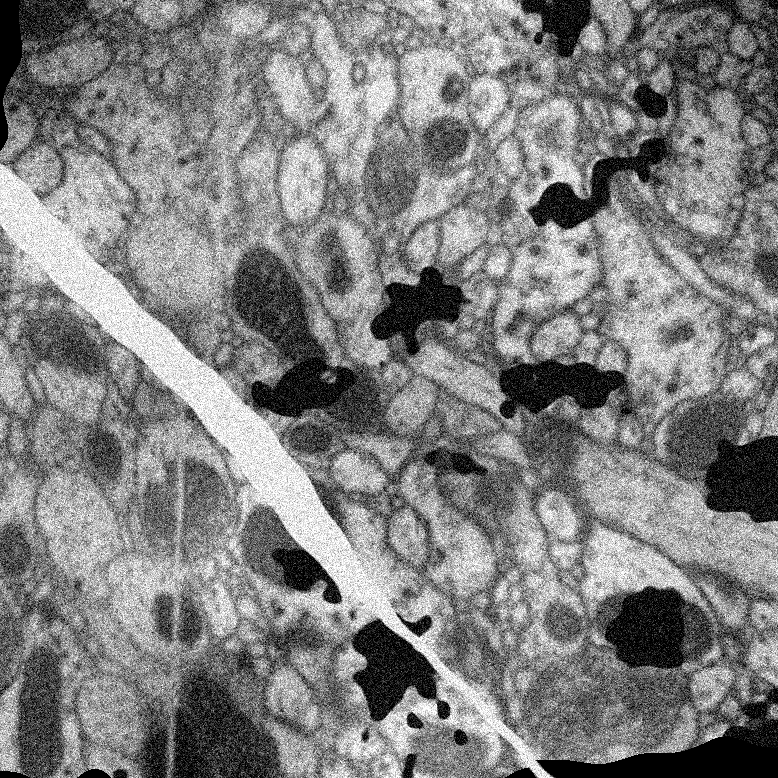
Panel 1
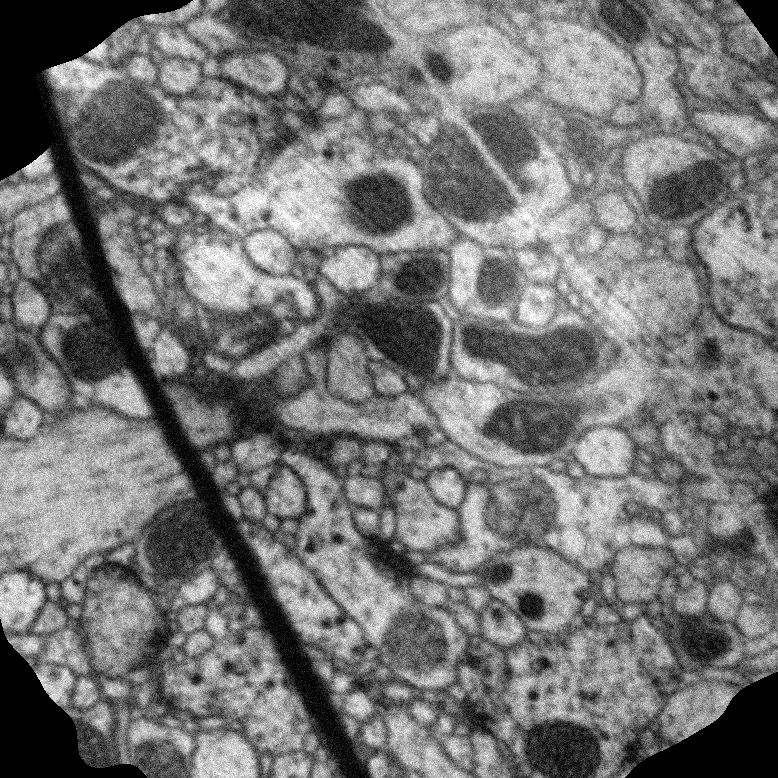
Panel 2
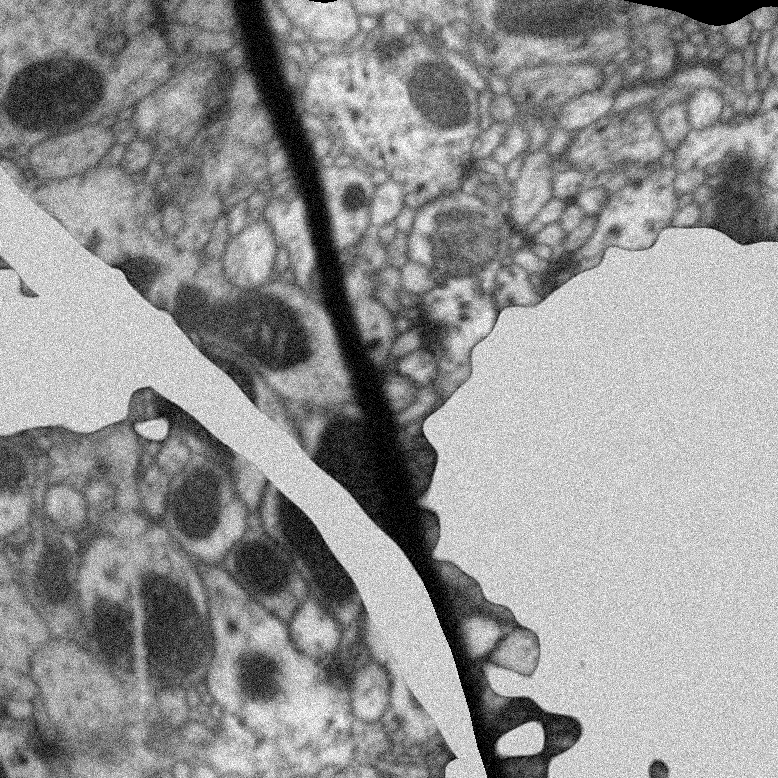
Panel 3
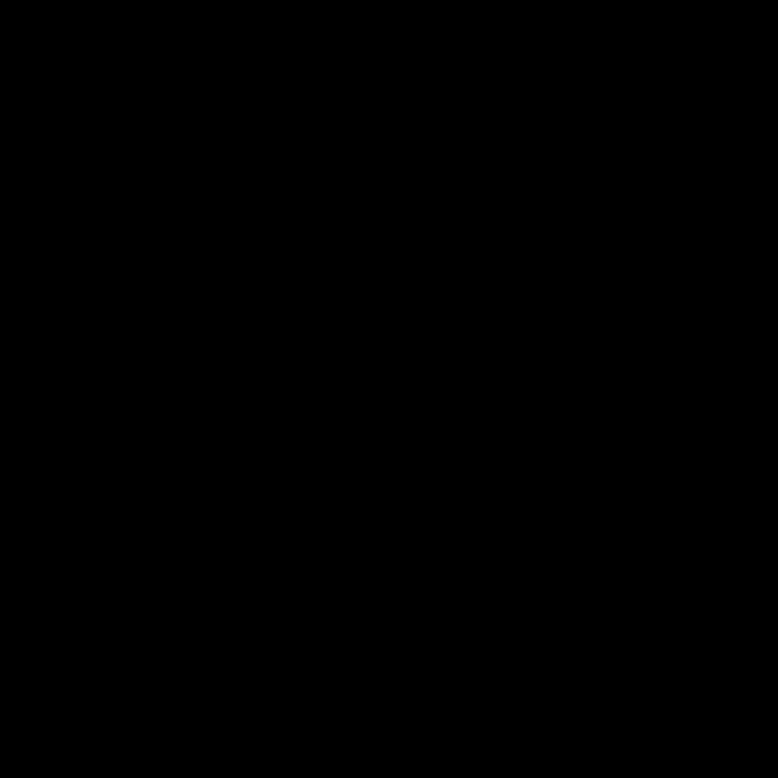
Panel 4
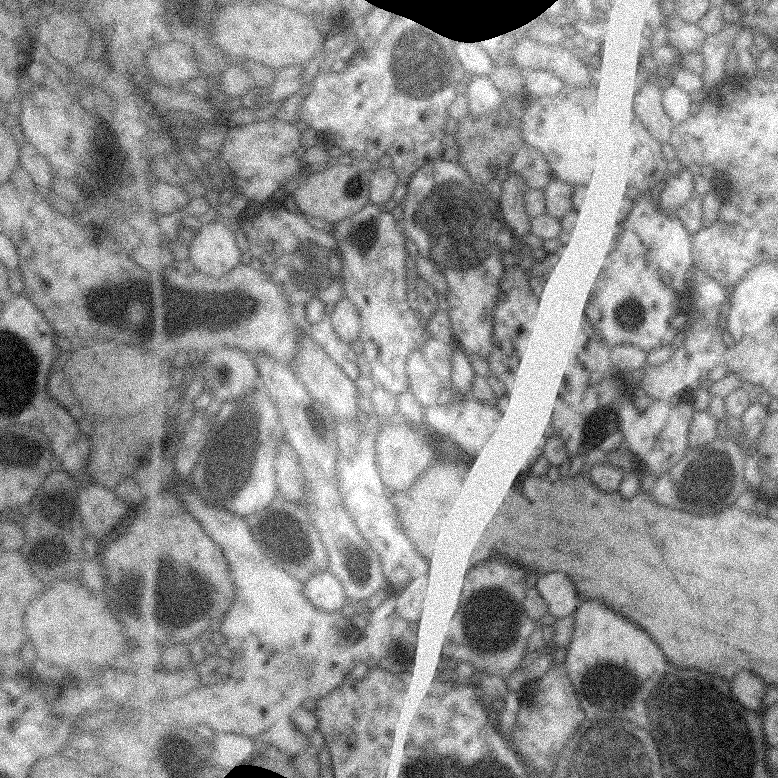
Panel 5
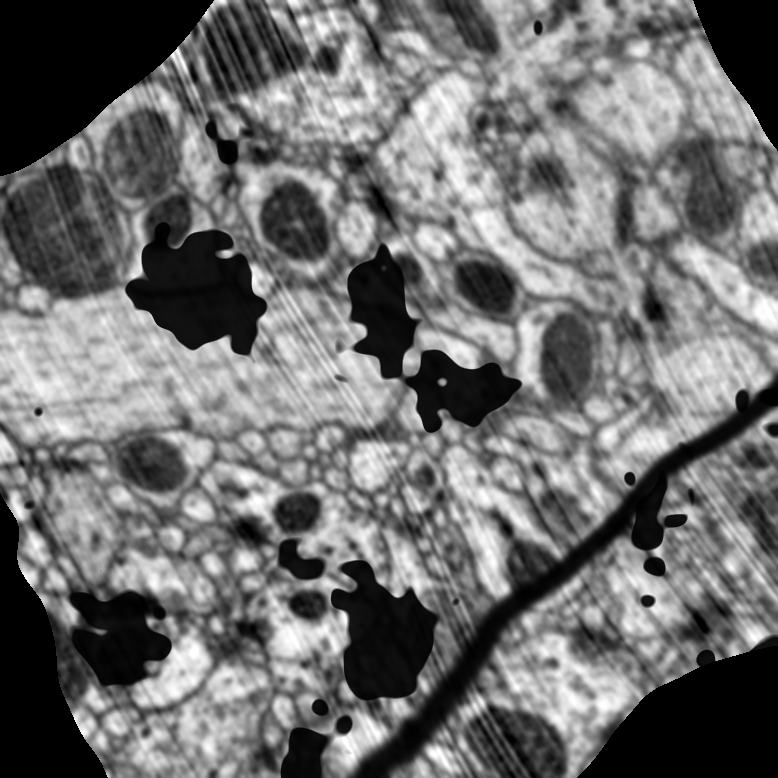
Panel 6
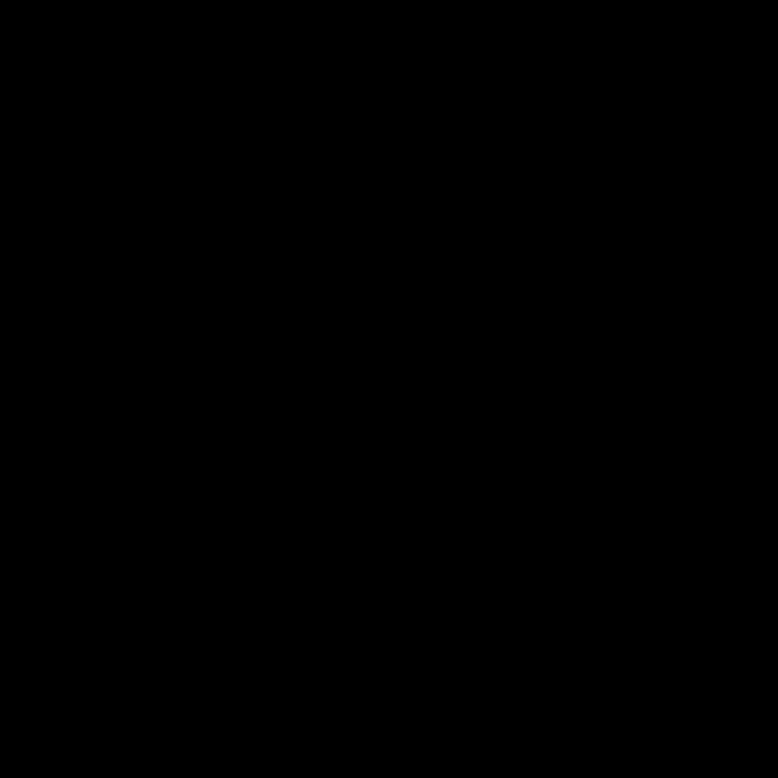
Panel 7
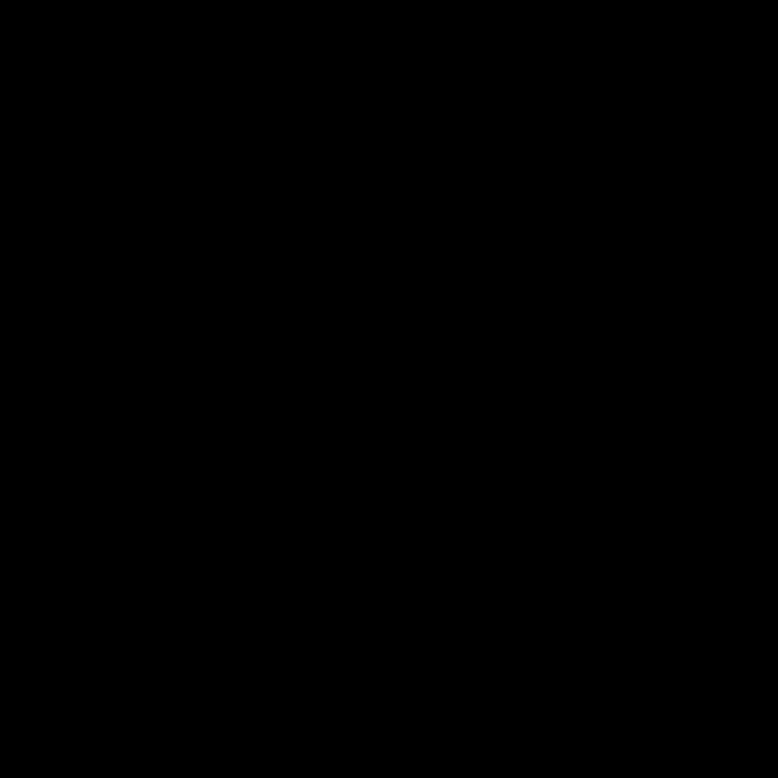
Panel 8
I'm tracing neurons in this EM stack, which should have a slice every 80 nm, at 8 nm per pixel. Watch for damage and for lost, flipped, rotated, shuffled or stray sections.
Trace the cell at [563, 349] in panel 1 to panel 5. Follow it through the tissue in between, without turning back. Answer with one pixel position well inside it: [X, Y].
[481, 430]

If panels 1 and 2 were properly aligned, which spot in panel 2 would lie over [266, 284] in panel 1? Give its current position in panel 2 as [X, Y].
[572, 365]

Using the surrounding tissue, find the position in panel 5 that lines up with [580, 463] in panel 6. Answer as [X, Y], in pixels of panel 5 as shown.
[276, 308]

